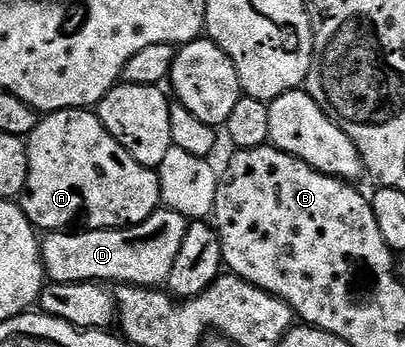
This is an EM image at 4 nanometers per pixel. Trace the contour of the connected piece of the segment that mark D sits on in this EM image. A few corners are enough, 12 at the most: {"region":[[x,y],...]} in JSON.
{"region":[[158,208],[128,229],[53,231],[50,282],[157,287],[187,228]]}

